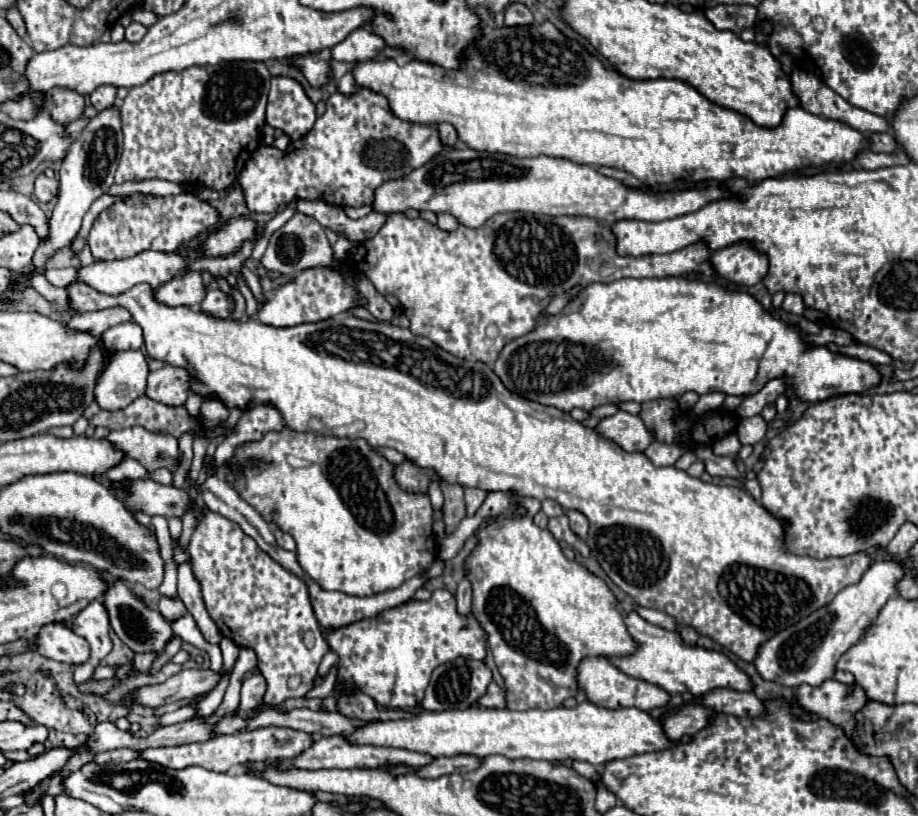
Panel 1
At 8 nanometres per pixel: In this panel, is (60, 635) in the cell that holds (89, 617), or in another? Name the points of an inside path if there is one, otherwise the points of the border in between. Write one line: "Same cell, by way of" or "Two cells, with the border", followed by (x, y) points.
Two cells, with the border (71, 627), (74, 634), (84, 638), (91, 648), (88, 662), (84, 665), (79, 665)

